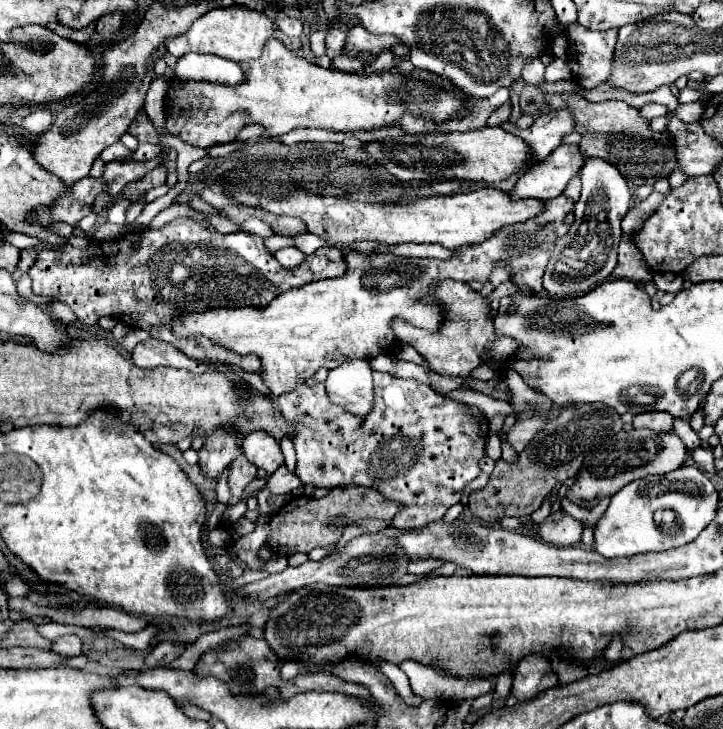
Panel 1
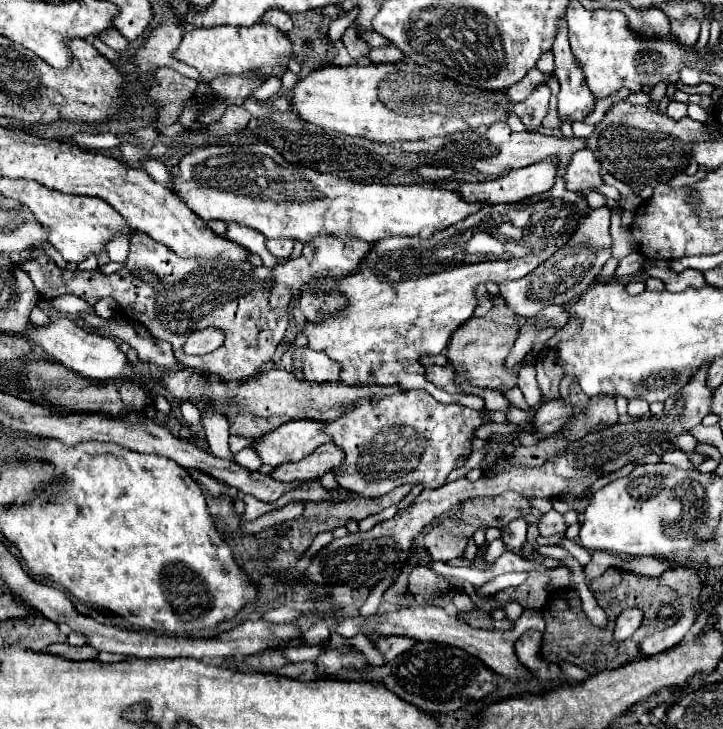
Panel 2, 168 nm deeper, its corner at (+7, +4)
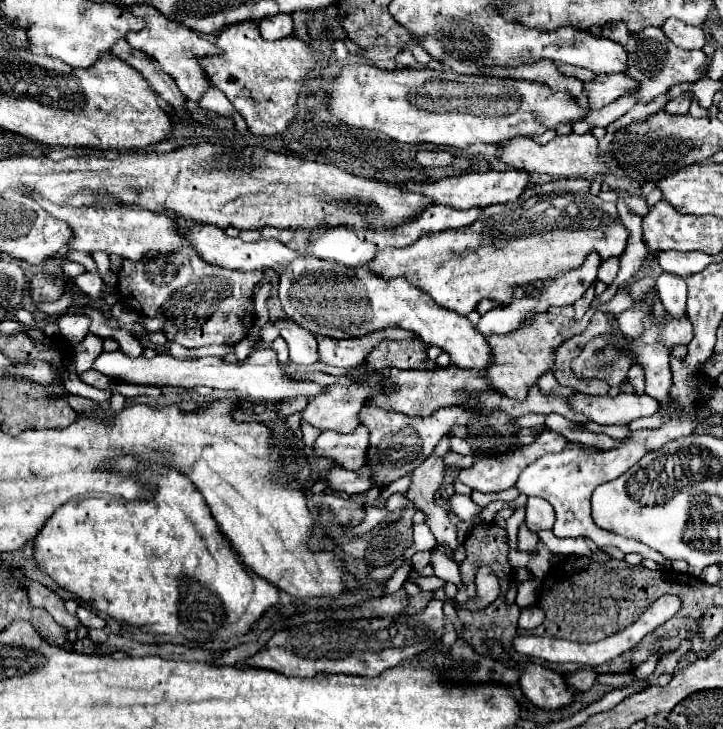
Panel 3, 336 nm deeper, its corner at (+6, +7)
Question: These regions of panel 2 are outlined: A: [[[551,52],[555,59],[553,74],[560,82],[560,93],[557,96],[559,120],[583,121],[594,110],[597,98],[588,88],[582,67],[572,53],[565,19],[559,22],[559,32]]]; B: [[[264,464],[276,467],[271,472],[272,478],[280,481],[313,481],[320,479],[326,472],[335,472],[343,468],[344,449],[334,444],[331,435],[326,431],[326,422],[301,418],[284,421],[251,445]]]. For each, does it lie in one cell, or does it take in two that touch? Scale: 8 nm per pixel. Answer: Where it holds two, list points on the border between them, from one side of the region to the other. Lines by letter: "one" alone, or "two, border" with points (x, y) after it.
A: one
B: two, border (332, 441), (318, 445), (310, 453), (297, 461), (289, 461), (276, 467)

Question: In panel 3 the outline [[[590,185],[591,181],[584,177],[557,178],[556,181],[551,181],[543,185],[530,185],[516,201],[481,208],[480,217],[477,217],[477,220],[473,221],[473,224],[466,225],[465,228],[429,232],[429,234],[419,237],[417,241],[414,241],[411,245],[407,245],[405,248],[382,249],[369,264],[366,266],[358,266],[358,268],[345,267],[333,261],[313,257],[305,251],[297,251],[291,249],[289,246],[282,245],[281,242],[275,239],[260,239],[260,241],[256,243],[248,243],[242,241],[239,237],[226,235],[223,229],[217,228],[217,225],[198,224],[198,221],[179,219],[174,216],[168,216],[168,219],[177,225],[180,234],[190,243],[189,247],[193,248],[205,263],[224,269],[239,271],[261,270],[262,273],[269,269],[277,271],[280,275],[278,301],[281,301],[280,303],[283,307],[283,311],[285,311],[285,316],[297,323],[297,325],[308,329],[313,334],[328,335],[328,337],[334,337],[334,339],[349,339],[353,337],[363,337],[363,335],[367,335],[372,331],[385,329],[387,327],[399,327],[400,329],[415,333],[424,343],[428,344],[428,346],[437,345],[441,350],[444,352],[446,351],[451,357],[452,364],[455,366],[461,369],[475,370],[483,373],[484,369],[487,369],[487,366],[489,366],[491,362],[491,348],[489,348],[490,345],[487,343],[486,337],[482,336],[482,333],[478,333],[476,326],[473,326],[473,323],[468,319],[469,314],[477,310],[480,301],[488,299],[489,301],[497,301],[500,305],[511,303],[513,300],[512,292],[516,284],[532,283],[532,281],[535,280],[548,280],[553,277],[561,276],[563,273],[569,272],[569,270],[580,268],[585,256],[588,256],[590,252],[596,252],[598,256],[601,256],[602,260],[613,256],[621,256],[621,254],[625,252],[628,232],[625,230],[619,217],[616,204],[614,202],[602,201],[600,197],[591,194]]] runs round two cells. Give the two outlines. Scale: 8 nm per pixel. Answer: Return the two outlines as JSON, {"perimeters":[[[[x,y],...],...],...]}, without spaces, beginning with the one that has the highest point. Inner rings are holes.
{"perimeters":[[[[584,177],[557,178],[543,185],[530,185],[516,201],[481,208],[480,217],[465,228],[429,232],[405,248],[382,249],[366,268],[384,279],[406,279],[416,289],[428,293],[441,307],[461,316],[469,316],[477,310],[483,299],[497,301],[500,305],[511,303],[516,284],[548,280],[580,268],[590,252],[596,252],[602,260],[625,252],[628,232],[616,204],[591,194],[590,185],[591,181]]],[[[168,216],[180,234],[199,257],[210,265],[239,271],[274,269],[280,275],[278,301],[285,316],[313,334],[334,339],[363,337],[379,329],[400,328],[418,335],[424,343],[437,345],[451,357],[451,362],[466,370],[484,372],[491,362],[491,348],[486,337],[478,333],[468,316],[461,316],[441,307],[428,293],[416,289],[404,278],[384,279],[366,266],[345,267],[333,261],[313,257],[282,245],[275,239],[260,239],[256,243],[230,237],[213,224]]]]}

